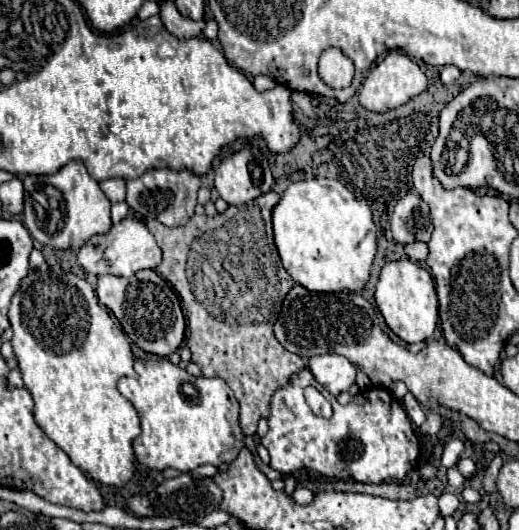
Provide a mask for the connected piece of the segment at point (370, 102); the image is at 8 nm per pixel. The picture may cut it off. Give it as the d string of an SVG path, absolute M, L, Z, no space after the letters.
M390 51L364 79L364 85L360 89L360 103L362 107L366 107L368 111L374 113L386 113L390 109L398 109L402 105L406 105L412 97L420 95L428 85L426 75L422 73L422 69L406 55L400 51Z

